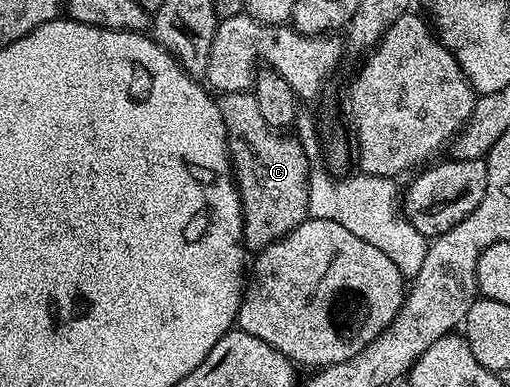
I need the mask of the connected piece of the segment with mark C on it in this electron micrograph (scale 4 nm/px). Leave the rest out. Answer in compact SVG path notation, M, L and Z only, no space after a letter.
M252 92L226 93L220 98L219 104L223 123L227 127L229 160L233 163L237 192L241 194L241 214L245 220L243 241L250 250L260 251L295 231L295 227L299 227L299 223L303 223L309 217L307 191L311 163L296 136L282 135L269 126L267 119L263 119L259 103L254 99Z

